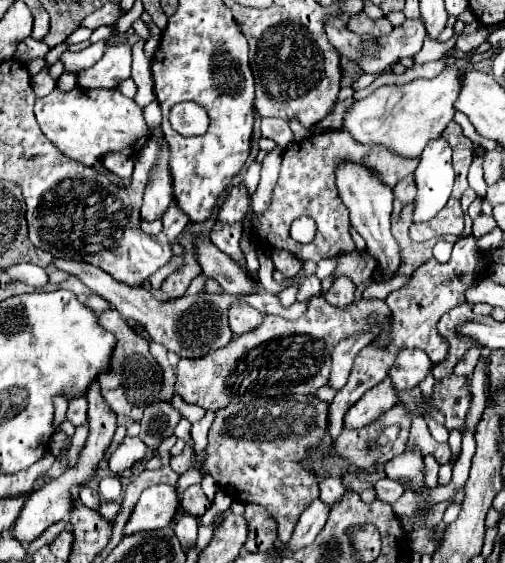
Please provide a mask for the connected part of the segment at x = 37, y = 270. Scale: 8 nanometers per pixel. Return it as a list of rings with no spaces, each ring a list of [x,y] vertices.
[[[16,264],[12,268],[6,270],[12,278],[16,280],[22,280],[34,288],[42,288],[48,284],[48,274],[44,268],[36,266],[36,264]]]

